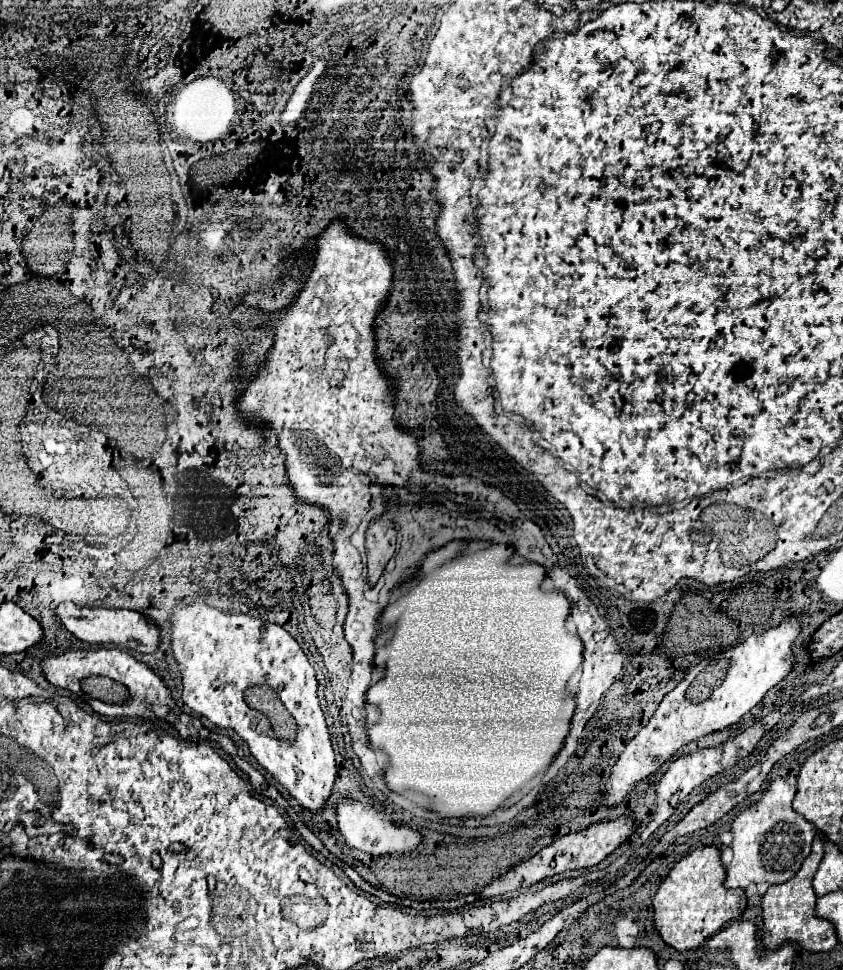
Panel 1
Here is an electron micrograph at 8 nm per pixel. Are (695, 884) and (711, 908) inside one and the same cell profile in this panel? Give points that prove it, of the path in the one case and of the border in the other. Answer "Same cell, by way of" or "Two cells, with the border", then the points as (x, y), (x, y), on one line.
Same cell, by way of (710, 894)

